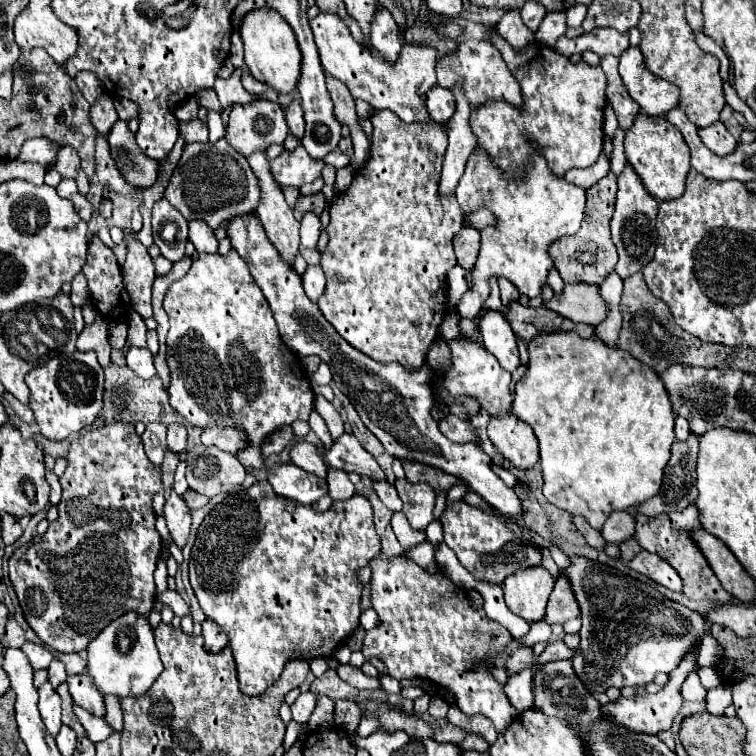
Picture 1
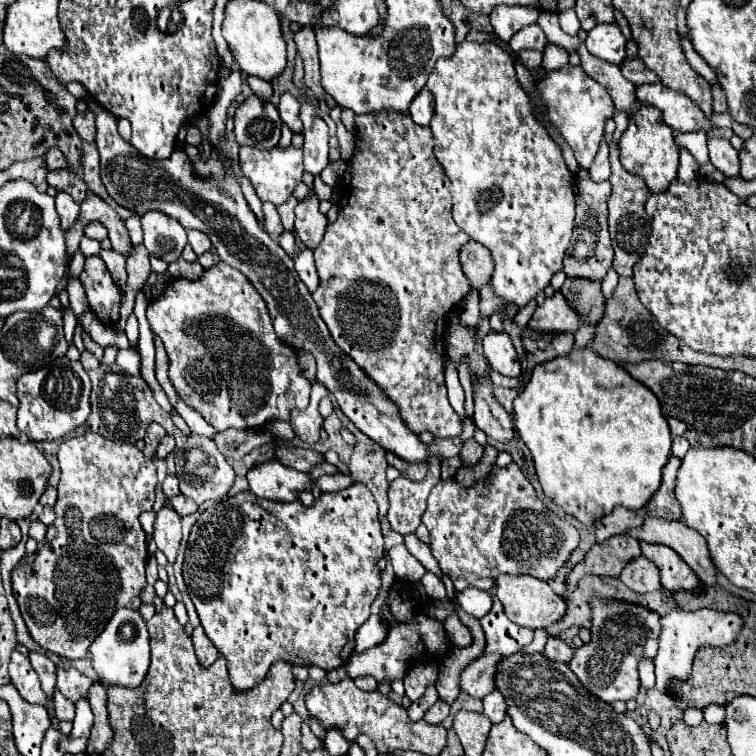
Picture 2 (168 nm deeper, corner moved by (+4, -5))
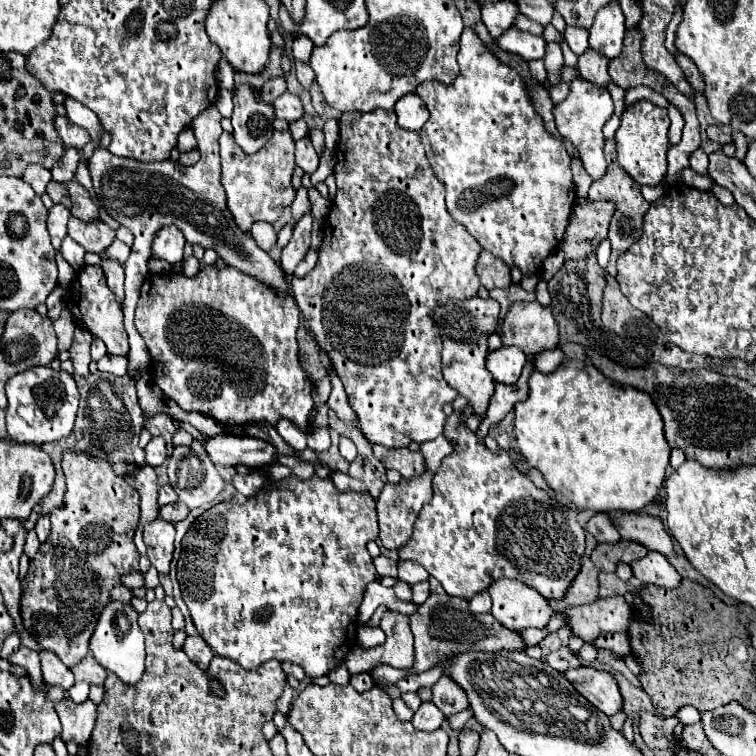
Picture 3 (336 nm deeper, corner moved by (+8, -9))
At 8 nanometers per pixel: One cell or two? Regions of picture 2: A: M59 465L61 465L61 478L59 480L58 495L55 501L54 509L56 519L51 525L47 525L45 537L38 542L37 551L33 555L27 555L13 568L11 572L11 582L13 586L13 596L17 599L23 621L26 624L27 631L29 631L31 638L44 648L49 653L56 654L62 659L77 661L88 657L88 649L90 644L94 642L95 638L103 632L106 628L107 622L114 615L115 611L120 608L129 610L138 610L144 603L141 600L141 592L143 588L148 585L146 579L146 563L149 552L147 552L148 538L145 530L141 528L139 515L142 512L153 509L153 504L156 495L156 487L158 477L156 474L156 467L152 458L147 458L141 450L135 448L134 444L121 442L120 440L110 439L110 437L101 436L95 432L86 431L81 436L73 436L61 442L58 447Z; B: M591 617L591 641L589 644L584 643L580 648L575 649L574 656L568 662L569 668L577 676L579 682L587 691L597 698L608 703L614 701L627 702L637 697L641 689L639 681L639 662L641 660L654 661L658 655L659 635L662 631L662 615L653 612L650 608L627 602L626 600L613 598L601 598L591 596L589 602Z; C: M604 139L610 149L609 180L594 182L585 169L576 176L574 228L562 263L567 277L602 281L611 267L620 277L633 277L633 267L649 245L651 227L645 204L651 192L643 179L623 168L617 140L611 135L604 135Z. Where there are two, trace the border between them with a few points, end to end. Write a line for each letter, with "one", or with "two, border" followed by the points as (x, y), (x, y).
A: one
B: one
C: two, border (608, 180), (611, 190), (607, 198), (607, 228), (613, 251), (612, 266)

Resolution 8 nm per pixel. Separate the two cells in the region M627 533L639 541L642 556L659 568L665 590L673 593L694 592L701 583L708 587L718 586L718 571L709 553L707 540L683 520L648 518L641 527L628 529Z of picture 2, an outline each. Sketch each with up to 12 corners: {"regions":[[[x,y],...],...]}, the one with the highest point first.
{"regions":[[[648,518],[628,529],[637,541],[669,546],[718,586],[707,540],[683,520]],[[639,544],[665,590],[694,592],[701,579],[675,550]]]}

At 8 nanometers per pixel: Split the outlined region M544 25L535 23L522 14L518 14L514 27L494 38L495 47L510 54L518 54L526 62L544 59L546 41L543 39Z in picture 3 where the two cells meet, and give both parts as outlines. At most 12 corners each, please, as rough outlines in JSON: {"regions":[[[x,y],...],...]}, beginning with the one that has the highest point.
{"regions":[[[520,13],[514,27],[522,32],[542,36],[544,25],[535,23]],[[509,28],[495,47],[526,62],[544,59],[543,36]]]}

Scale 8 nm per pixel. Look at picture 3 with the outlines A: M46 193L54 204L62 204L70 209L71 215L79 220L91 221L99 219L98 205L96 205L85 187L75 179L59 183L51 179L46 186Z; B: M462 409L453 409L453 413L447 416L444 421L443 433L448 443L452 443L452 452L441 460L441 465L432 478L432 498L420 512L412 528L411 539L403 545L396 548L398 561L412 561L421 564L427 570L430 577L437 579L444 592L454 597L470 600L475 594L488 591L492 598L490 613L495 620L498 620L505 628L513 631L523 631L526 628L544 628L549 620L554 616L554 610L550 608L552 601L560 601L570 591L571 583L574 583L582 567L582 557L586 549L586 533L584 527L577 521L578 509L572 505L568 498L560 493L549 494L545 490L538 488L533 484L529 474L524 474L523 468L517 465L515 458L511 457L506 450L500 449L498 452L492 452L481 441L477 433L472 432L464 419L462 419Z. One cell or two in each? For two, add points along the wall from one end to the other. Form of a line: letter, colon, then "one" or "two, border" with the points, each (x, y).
A: two, border (65, 183), (64, 186), (71, 202), (71, 208)
B: two, border (488, 590), (487, 588), (499, 577), (518, 579), (527, 586), (532, 587), (550, 602)

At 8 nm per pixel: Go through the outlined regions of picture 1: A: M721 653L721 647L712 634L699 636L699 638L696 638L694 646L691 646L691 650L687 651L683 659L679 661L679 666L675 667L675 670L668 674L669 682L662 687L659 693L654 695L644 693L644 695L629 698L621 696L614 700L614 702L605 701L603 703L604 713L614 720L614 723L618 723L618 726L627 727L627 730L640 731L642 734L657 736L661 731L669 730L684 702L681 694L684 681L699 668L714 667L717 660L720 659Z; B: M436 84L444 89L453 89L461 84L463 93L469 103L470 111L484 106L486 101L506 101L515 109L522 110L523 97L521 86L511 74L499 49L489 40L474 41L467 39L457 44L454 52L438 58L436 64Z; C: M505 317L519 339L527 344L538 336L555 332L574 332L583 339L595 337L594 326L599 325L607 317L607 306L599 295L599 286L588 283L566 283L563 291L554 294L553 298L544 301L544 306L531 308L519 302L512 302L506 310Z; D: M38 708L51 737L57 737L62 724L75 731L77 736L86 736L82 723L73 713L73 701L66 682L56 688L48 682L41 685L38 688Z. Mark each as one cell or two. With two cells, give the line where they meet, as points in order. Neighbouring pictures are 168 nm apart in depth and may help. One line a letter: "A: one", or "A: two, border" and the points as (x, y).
A: two, border (703, 636), (697, 651), (696, 660), (698, 668)
B: one
C: two, border (544, 306), (563, 317), (569, 318), (573, 322), (594, 325)
D: two, border (55, 688), (54, 690), (60, 700), (62, 723)

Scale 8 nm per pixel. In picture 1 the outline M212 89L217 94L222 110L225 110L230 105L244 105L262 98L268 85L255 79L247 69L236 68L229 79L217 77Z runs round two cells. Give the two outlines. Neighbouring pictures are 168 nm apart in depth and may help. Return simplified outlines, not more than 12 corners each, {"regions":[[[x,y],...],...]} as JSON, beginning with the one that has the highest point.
{"regions":[[[245,69],[213,83],[222,110],[258,98],[244,89]],[[245,69],[241,77],[245,90],[262,98],[268,85]]]}

